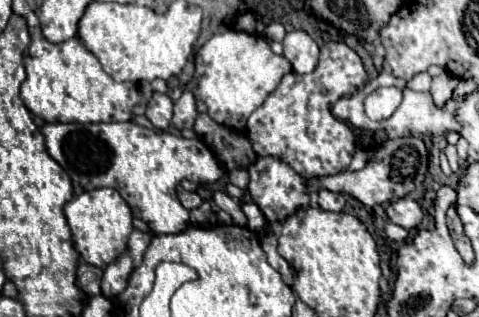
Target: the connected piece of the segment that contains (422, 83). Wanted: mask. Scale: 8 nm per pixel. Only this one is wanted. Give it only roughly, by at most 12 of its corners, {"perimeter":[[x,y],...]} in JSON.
{"perimeter":[[416,74],[406,86],[410,90],[430,90],[432,76]]}

